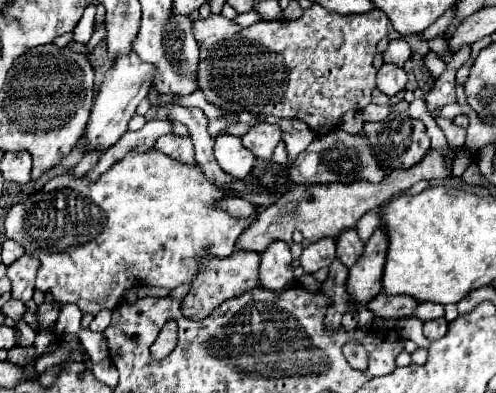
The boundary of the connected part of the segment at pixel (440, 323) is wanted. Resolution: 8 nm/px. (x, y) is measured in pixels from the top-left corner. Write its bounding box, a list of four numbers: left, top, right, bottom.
[424,319,448,341]

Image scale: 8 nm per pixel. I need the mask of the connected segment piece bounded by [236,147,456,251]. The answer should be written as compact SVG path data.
M430 149L420 163L416 163L410 169L394 169L390 175L386 175L380 183L368 183L368 181L358 181L352 185L342 185L342 183L330 183L330 185L294 185L290 187L282 197L278 197L276 203L266 207L258 221L252 223L236 241L236 247L240 251L264 251L270 241L292 241L294 231L300 231L304 239L308 241L318 241L322 237L332 237L336 239L344 229L354 229L356 221L380 207L384 201L390 197L398 195L400 191L412 187L418 181L430 181L430 179L448 179L452 173L452 163L456 157L456 149Z

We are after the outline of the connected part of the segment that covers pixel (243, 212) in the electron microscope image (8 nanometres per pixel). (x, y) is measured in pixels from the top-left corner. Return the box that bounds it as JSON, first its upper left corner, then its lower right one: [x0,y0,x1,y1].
[220,197,254,217]

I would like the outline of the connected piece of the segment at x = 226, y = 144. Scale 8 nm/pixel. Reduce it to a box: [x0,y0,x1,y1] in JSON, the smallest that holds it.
[214,135,256,179]

